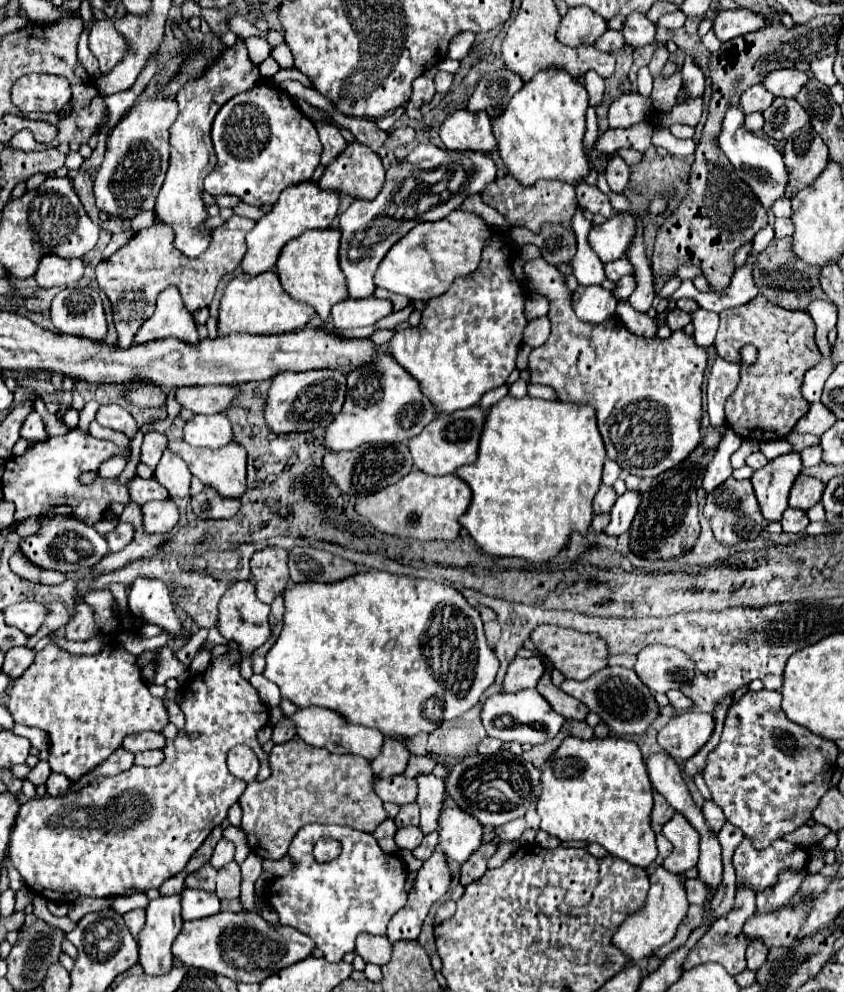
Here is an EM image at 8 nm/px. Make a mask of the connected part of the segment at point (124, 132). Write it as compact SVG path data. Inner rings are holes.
M164 91L156 93L150 99L138 101L112 129L106 143L106 157L94 181L96 205L100 211L124 219L132 219L140 213L140 209L154 209L158 191L162 187L170 145L168 145L168 129L176 121L178 103L174 97L168 97Z

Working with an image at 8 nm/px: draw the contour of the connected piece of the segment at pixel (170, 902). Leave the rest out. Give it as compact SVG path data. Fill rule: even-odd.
M180 895L158 897L146 909L146 925L138 935L140 965L146 975L164 975L174 965L170 951L174 937L182 929Z

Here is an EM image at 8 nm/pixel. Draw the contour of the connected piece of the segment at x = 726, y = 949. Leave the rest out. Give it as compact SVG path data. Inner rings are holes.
M738 889L736 891L736 909L732 913L728 913L726 917L720 917L714 921L714 925L708 929L708 933L696 943L696 947L690 951L686 963L682 965L684 971L696 967L696 965L702 965L702 963L708 963L708 961L714 961L714 963L720 963L730 975L738 975L740 971L746 969L746 941L742 941L742 925L754 915L756 911L756 905L754 905L754 891L750 889Z

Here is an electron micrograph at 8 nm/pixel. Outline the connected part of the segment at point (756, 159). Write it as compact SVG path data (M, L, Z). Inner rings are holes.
M732 105L726 111L726 115L722 119L722 131L720 131L718 145L726 153L730 163L734 165L738 177L752 187L752 191L756 193L756 197L760 199L760 203L766 209L770 209L776 199L786 197L784 189L788 183L788 175L786 175L784 161L782 161L782 153L768 139L758 137L744 127L744 113L742 113L740 105Z

